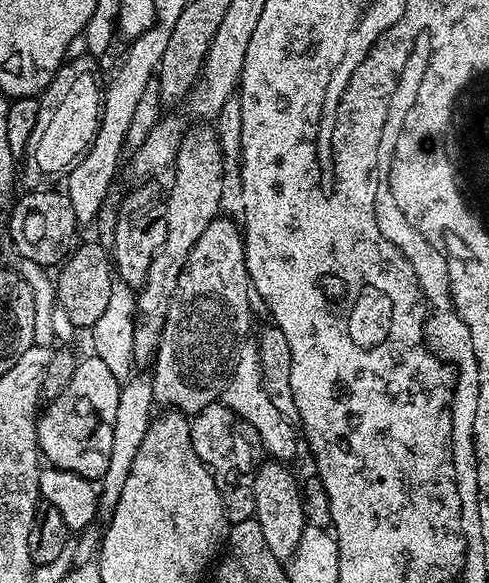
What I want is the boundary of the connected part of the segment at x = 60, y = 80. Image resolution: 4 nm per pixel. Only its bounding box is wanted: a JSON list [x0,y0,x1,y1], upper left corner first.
[25,57,104,175]

